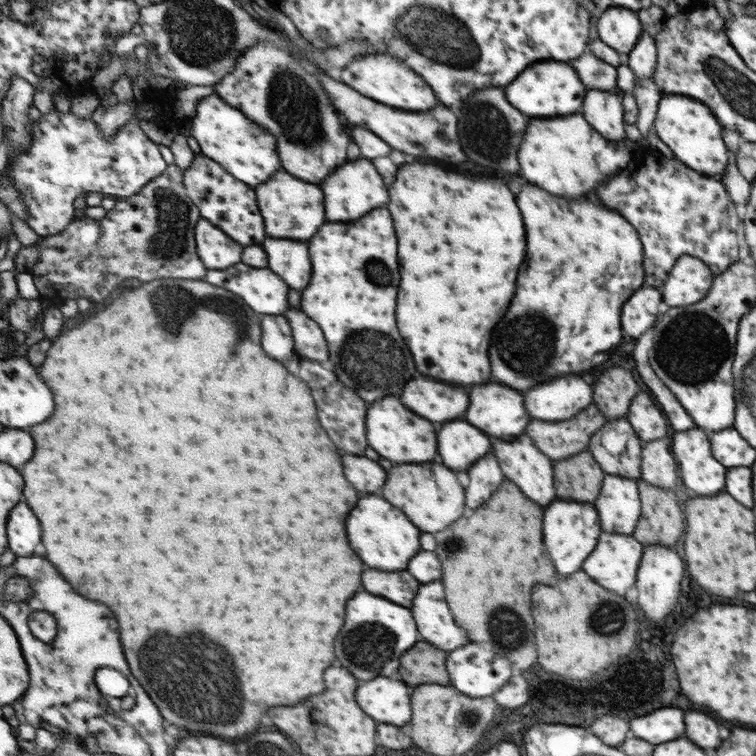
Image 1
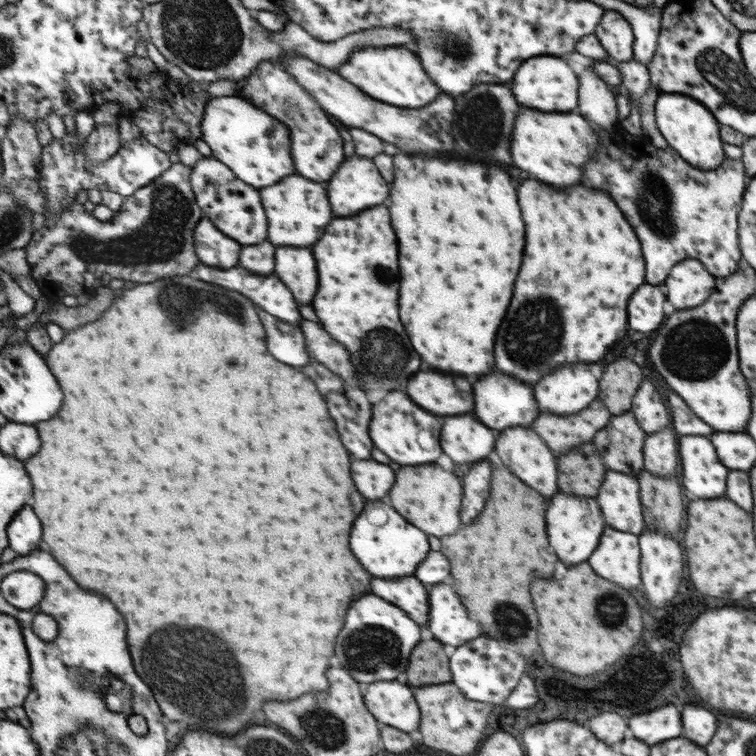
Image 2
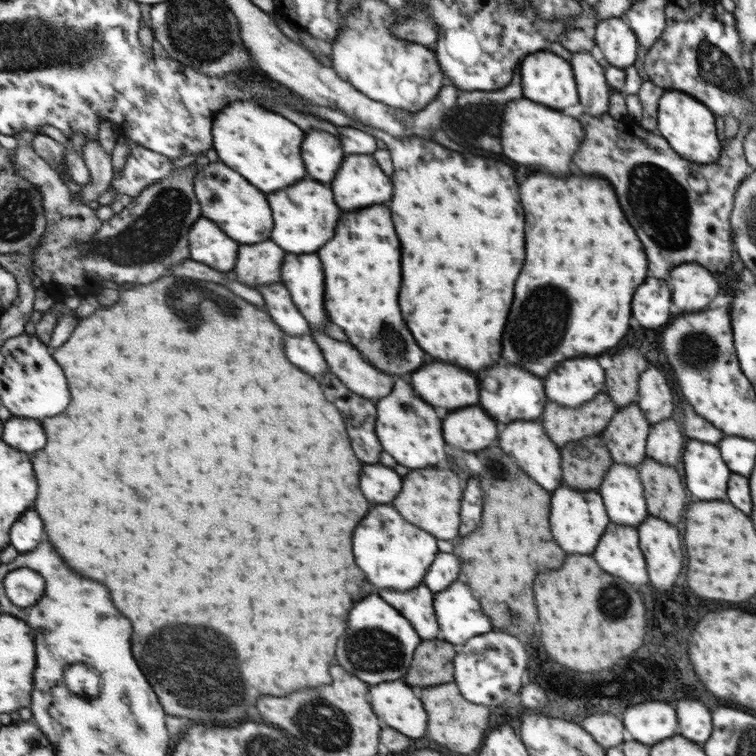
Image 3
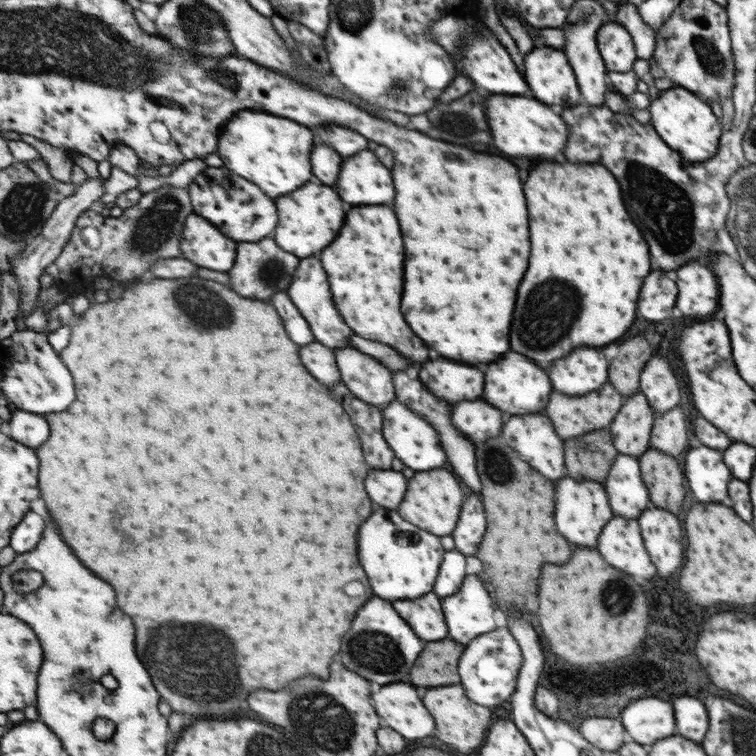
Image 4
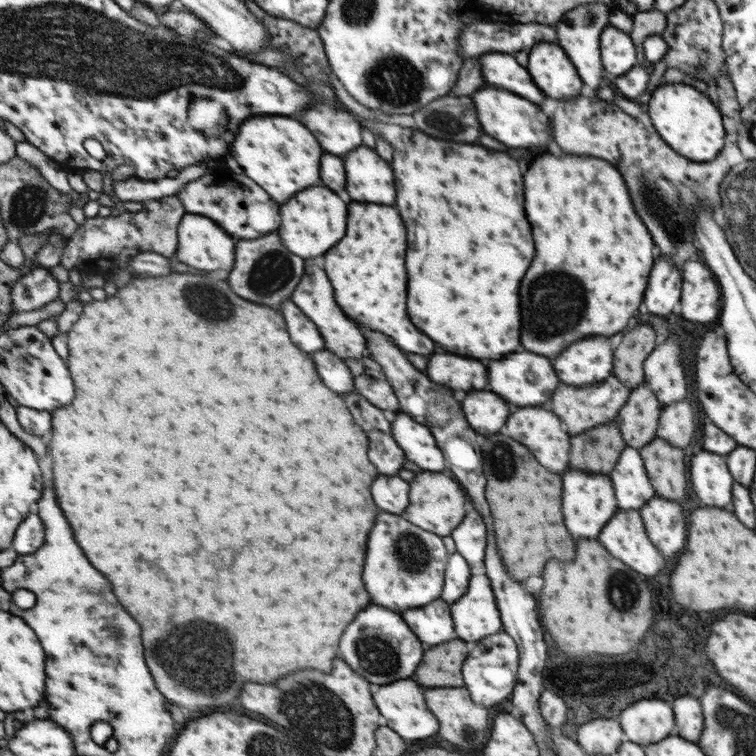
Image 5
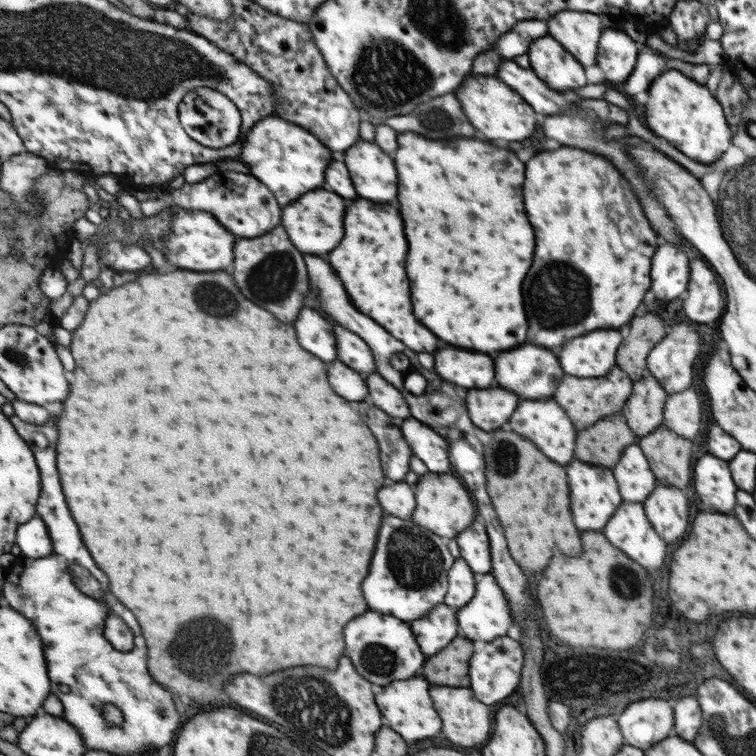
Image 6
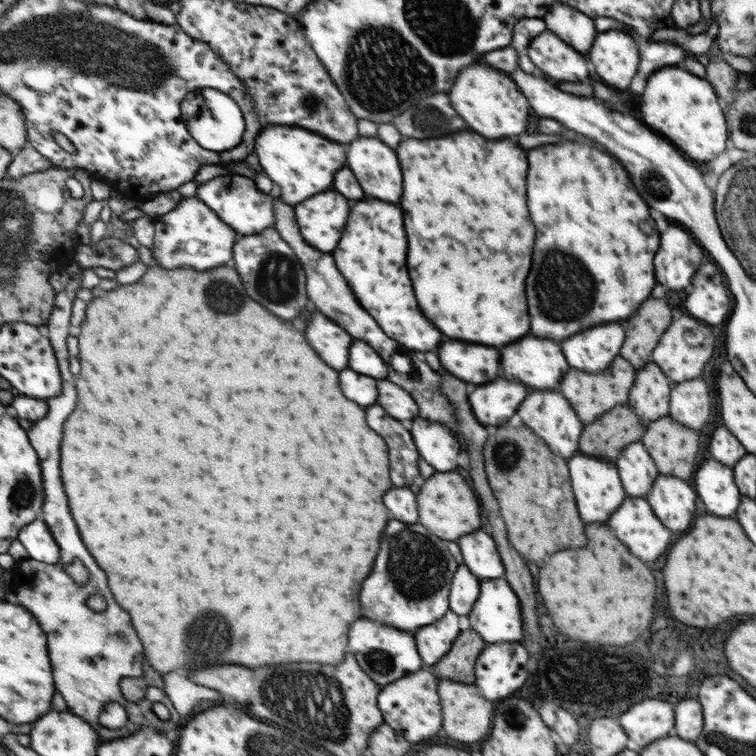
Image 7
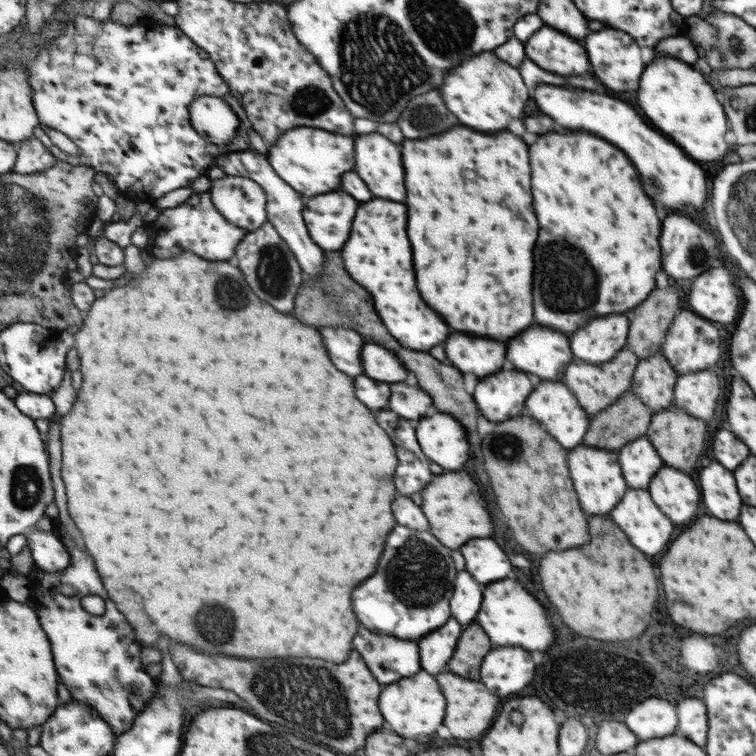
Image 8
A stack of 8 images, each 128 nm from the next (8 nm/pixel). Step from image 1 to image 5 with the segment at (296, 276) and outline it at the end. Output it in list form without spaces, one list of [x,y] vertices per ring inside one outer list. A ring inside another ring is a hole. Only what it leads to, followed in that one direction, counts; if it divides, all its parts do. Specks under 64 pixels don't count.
[[[315,264],[307,266],[307,276],[303,276],[303,282],[298,284],[292,300],[299,306],[299,309],[303,310],[311,318],[311,322],[317,326],[329,352],[335,354],[341,360],[357,359],[357,357],[366,354],[364,352],[366,344],[363,333],[357,330],[357,326],[351,320],[347,320],[343,316],[343,312],[333,302],[331,286],[329,286],[329,282],[325,278],[325,272],[319,266],[315,266]]]

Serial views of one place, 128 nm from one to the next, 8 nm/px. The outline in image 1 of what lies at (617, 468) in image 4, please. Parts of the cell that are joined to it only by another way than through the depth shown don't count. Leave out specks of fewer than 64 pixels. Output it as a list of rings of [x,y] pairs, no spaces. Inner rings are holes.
[[[605,474],[601,494],[592,504],[598,512],[603,532],[631,535],[640,517],[636,481],[627,477]]]

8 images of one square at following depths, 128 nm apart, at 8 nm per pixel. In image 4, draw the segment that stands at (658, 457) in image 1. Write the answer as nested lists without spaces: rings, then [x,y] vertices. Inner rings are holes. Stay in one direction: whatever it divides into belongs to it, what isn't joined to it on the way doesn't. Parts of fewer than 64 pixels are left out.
[[[681,408],[659,414],[651,431],[651,448],[667,456],[679,456],[687,446],[687,428]]]

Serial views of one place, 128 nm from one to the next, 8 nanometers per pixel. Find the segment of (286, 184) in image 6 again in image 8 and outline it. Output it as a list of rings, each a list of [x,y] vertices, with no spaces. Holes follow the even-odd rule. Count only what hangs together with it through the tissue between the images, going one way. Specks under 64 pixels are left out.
[[[295,128],[283,132],[275,146],[269,148],[269,162],[275,172],[303,196],[315,196],[339,186],[339,176],[353,166],[353,140],[337,134],[323,134],[317,128]]]

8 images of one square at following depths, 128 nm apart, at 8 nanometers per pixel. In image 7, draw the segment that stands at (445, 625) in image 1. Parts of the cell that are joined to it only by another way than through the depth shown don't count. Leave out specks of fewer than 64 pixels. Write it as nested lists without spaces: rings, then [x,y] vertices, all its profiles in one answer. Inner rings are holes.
[[[504,578],[499,579],[483,579],[479,583],[479,596],[471,611],[465,616],[465,627],[471,628],[473,632],[477,632],[482,640],[489,642],[515,642],[515,640],[523,639],[521,636],[521,604],[515,598],[517,594],[510,587]]]

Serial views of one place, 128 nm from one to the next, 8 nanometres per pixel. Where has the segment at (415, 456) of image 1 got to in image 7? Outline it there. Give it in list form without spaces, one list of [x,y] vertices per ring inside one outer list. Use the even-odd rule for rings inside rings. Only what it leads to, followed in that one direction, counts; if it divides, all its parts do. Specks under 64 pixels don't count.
[[[418,416],[408,423],[418,452],[434,472],[449,472],[457,466],[455,458],[461,448],[454,433],[445,424]]]

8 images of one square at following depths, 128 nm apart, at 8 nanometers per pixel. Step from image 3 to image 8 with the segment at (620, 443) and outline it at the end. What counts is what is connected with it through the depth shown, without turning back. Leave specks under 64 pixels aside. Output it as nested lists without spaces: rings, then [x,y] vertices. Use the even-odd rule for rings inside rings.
[[[661,351],[653,356],[638,359],[637,370],[633,374],[630,390],[650,409],[652,414],[665,411],[671,404],[673,384],[675,382],[674,366],[670,364]]]

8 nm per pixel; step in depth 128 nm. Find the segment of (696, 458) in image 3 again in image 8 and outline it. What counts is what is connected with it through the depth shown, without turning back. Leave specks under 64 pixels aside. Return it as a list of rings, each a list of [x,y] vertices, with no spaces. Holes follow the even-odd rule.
[[[711,462],[697,474],[699,488],[703,490],[703,508],[709,516],[719,516],[719,520],[735,520],[739,514],[741,498],[735,490],[735,480],[729,470],[721,464]]]

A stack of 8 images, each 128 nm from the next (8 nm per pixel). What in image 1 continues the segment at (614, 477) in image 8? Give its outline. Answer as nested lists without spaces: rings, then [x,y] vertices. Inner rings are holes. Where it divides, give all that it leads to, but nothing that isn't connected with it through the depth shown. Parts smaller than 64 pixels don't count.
[[[551,502],[547,505],[547,516],[543,516],[543,532],[547,532],[547,556],[555,560],[555,568],[559,568],[561,576],[569,576],[571,572],[580,570],[585,557],[596,545],[601,533],[598,512],[589,502]]]

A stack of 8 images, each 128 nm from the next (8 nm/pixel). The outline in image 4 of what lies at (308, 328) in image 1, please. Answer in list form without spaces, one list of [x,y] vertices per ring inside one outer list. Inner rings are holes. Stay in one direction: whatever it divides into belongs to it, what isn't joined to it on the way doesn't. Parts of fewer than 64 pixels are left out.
[[[351,346],[333,349],[333,356],[340,382],[359,400],[381,407],[394,398],[391,372],[381,363]]]

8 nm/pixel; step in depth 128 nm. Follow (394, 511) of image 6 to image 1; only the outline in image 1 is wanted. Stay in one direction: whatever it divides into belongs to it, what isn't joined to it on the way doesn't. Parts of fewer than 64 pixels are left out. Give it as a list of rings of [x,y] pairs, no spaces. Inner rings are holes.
[[[343,456],[347,460],[347,480],[359,488],[359,492],[375,492],[385,482],[385,470],[363,456]]]

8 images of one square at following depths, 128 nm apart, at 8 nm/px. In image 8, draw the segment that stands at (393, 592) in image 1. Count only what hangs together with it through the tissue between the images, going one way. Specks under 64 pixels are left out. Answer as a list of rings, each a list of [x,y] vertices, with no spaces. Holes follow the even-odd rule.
[[[453,617],[447,619],[447,622],[437,627],[437,630],[429,631],[421,640],[418,652],[423,654],[423,670],[437,674],[441,672],[441,668],[447,664],[447,660],[453,654],[455,642],[459,636],[459,623]]]

